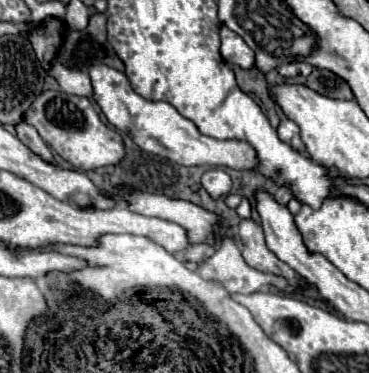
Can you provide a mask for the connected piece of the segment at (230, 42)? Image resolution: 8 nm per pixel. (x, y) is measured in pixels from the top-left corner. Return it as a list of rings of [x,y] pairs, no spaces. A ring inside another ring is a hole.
[[[228,27],[220,29],[220,53],[226,63],[238,65],[242,69],[254,69],[254,51],[246,45],[246,41]]]

